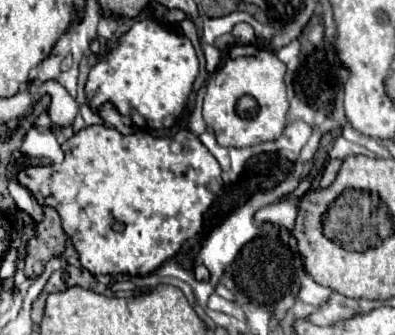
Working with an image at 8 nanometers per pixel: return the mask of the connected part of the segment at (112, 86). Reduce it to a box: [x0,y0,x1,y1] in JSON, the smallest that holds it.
[84,18,198,130]

